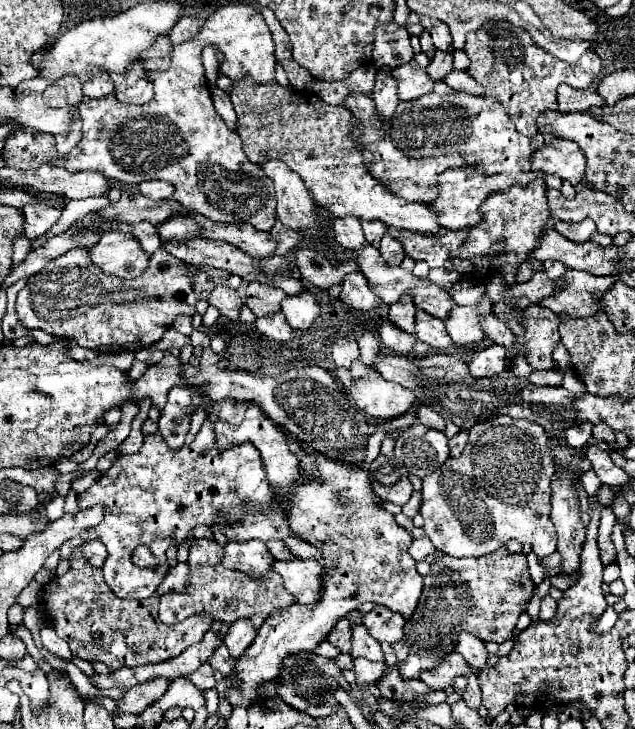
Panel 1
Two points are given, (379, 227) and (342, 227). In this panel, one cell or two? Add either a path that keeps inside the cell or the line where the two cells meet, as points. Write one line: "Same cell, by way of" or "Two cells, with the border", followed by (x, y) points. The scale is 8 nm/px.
Two cells, with the border (361, 220), (361, 226), (363, 227), (363, 236), (365, 236), (365, 240), (367, 240), (367, 242), (369, 243)

